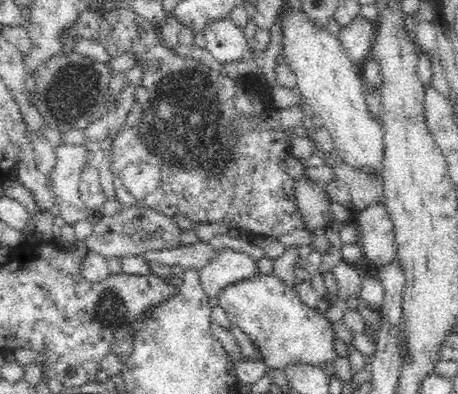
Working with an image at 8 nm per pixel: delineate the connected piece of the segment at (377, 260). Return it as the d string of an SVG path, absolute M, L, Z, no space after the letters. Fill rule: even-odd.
M382 199L359 211L354 223L361 233L358 246L362 250L364 266L382 268L396 259L394 225Z

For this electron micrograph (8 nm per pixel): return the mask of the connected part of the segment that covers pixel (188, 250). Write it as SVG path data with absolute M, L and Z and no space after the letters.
M198 241L195 244L178 246L174 248L166 248L162 250L148 250L140 257L144 262L160 262L168 266L182 266L184 269L198 269L206 264L210 264L210 260L214 260L218 254L218 249L213 248L209 243Z

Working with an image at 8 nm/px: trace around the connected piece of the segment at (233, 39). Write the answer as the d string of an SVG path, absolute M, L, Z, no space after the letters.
M231 17L209 22L203 34L207 40L205 48L220 65L242 60L247 49L246 38Z

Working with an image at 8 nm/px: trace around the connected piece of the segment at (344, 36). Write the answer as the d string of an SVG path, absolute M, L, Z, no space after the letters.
M360 14L348 26L341 27L339 41L346 56L357 65L362 66L371 55L372 40L375 36L375 22Z

